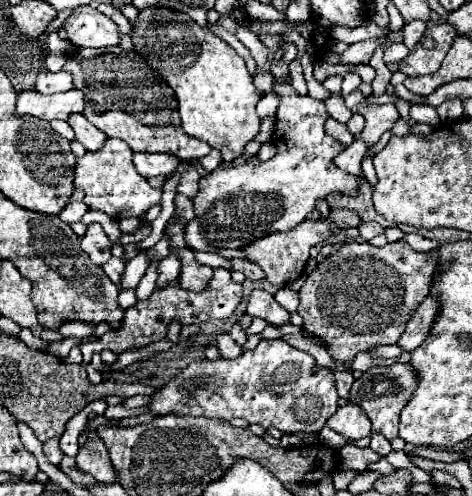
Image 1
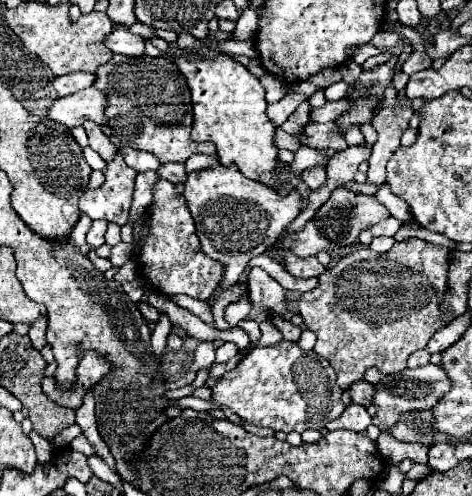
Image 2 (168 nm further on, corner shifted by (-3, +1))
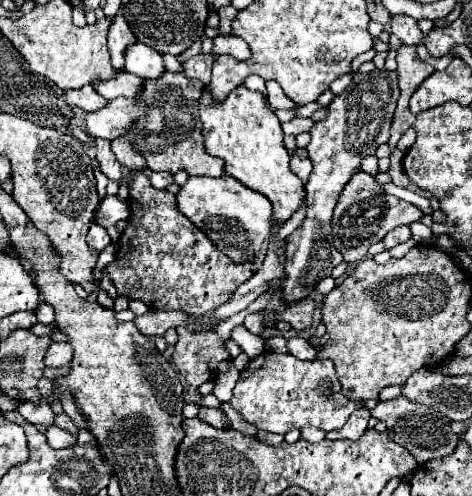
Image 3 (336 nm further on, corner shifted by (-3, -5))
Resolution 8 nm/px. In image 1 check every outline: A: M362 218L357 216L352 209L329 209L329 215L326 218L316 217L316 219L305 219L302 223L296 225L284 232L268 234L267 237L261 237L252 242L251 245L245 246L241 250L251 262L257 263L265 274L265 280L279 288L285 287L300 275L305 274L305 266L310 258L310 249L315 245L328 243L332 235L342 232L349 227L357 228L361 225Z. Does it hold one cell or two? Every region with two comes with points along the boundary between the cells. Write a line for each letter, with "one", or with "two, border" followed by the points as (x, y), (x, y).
A: one

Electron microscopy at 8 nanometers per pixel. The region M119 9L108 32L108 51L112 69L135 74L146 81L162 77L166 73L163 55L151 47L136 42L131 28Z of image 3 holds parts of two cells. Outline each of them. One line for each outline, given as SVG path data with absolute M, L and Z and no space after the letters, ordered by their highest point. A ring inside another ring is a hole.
M119 9L108 32L108 51L111 67L118 73L126 71L126 50L136 43L135 36L127 25L127 21L122 13L123 10Z
M136 42L126 50L126 72L135 74L146 81L162 77L166 73L163 55L151 47Z

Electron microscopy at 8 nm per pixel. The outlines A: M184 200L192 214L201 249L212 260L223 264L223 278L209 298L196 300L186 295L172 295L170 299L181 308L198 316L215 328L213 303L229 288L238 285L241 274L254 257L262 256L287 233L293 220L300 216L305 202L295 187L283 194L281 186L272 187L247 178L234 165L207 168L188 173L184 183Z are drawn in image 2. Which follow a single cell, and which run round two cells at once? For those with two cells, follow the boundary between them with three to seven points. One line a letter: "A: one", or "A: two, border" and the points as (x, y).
A: one

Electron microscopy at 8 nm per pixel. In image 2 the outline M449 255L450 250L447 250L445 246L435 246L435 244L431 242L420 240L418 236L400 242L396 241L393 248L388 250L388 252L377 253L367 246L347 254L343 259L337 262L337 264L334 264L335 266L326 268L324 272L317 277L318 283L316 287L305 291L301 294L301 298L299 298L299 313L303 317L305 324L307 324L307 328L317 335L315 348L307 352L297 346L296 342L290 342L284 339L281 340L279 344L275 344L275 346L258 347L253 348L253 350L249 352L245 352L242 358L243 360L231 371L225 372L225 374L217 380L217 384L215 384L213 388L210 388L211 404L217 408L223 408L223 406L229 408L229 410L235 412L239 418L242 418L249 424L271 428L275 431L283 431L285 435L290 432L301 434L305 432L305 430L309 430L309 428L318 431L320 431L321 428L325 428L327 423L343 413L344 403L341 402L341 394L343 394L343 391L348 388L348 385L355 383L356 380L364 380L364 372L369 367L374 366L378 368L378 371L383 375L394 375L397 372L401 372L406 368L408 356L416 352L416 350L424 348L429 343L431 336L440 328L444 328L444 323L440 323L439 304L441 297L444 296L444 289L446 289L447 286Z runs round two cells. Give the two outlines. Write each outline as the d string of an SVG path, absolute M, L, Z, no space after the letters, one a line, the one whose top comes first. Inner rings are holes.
M418 236L416 238L408 238L400 242L395 242L393 248L388 252L377 253L371 250L371 248L364 247L360 250L354 250L350 254L347 254L337 264L334 264L332 268L326 268L324 272L317 277L318 283L315 288L305 291L299 298L299 313L303 317L303 321L307 324L307 328L311 332L317 335L317 344L313 348L314 352L318 354L320 358L328 360L331 367L335 369L337 385L344 391L348 388L348 385L355 383L356 380L364 380L364 372L369 367L378 368L378 371L383 375L394 375L397 372L401 372L406 368L408 356L424 348L431 339L431 336L435 334L440 328L444 328L444 323L440 323L440 299L444 296L444 289L447 286L447 271L449 261L450 250L447 250L445 246L435 246L431 242L425 242L420 240Z
M281 340L275 346L253 348L241 362L225 372L211 387L211 404L229 408L239 418L254 426L301 434L305 430L325 428L343 413L343 389L337 385L335 369L314 350L307 352L296 342Z

